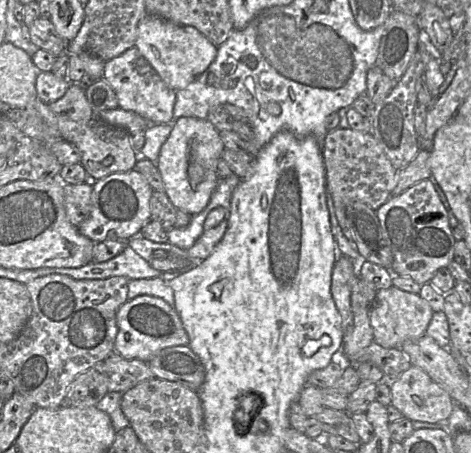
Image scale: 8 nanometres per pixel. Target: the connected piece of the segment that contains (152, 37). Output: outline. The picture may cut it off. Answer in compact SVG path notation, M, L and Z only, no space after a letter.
M148 13L139 22L135 47L174 91L185 89L205 72L218 51L196 28L174 24Z

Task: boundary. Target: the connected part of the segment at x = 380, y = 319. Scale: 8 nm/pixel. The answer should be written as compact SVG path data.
M395 286L378 290L370 309L370 324L374 342L383 348L399 348L409 340L416 340L426 334L434 311L419 294L400 290Z

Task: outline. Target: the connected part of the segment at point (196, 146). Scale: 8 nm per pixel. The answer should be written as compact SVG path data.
M181 117L174 120L173 129L160 149L156 165L165 193L177 210L197 215L207 206L219 181L216 168L224 150L219 131L207 119Z

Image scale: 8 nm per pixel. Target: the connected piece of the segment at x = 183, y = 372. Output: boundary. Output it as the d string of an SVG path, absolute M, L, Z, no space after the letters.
M189 346L165 348L147 364L154 377L177 382L196 392L205 380L204 365Z

